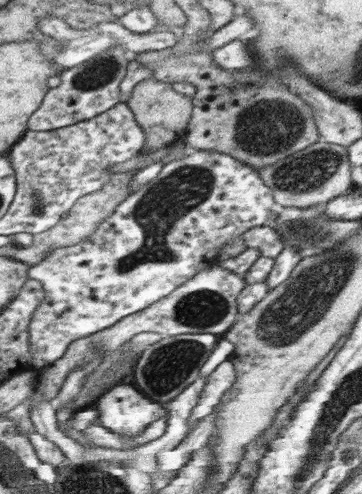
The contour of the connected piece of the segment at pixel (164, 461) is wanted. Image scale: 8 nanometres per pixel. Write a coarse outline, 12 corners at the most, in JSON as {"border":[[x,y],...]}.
{"border":[[217,405],[201,417],[177,447],[157,455],[157,467],[169,477],[209,443],[217,429]]}

